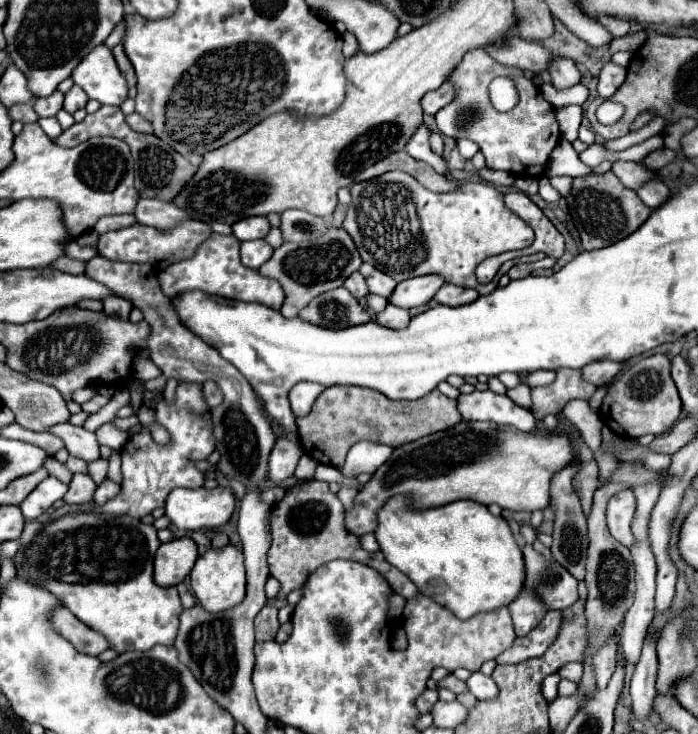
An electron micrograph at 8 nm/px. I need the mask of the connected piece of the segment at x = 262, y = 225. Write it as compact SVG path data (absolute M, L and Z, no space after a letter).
M246 217L236 221L236 225L232 225L232 231L240 241L264 239L266 233L270 231L270 223L266 217Z

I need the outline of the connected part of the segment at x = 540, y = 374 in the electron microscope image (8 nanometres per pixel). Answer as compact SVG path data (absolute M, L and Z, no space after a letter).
M534 371L534 373L528 373L524 383L528 387L540 387L540 385L550 385L554 381L554 377L556 377L554 371Z

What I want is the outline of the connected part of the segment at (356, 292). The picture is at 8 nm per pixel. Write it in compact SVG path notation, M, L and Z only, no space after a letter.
M352 273L346 281L344 281L344 287L356 297L356 299L362 299L366 297L370 291L368 291L368 285L364 281L364 277L360 273Z

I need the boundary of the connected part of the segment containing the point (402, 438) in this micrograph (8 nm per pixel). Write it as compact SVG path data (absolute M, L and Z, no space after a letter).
M350 385L328 387L324 393L320 393L312 411L306 417L296 419L304 451L316 461L338 469L344 465L348 449L358 441L400 447L424 435L444 431L460 421L462 417L458 415L456 401L448 399L438 389L416 401L392 401L372 389Z

